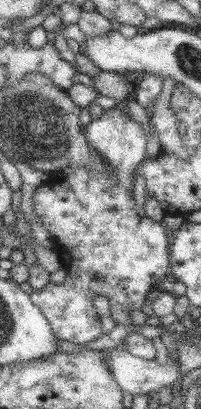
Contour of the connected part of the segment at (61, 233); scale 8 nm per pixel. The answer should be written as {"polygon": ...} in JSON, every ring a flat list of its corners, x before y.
{"polygon":[[117,105,114,109,103,111,100,118,86,125,84,138,86,144,94,148,102,162,110,168,112,177,108,179,104,173,96,175,78,167,68,177,62,178,61,184,44,184,41,187,39,185,32,198,33,211,50,234,57,256,66,271,66,279,53,286,32,291,30,300,46,316,56,338,72,344,86,344,102,336,102,316,98,316,98,308,92,307,94,296,100,294,108,298,110,317,115,324,132,324,128,316,128,307,140,309,144,294,152,290,152,282,163,278,162,274,168,270,168,240,164,228,160,226,160,222,146,217,144,209,136,208,136,204,130,198,134,185,134,168,138,168,144,158,146,138,142,126,131,120]]}

